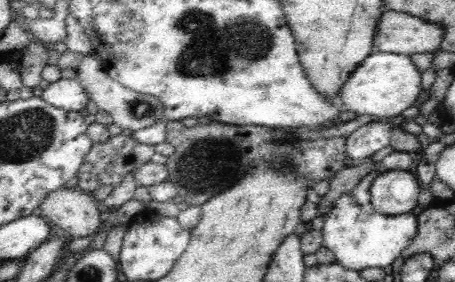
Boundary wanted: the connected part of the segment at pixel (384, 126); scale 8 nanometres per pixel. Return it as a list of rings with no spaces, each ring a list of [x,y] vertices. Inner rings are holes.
[[[382,119],[377,123],[365,123],[345,138],[347,157],[356,161],[369,158],[390,144],[391,131],[399,119]]]

